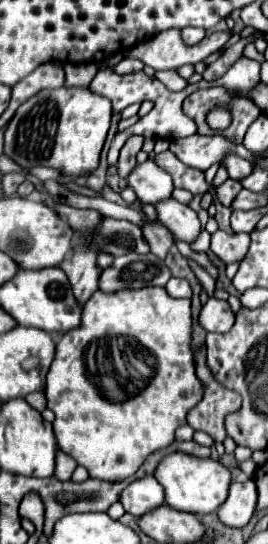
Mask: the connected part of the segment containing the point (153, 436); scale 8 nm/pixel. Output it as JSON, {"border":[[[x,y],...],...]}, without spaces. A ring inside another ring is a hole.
{"border":[[[146,286],[138,290],[124,288],[120,292],[100,292],[96,290],[88,304],[84,304],[82,326],[66,332],[56,344],[56,358],[46,376],[44,388],[48,408],[54,410],[54,432],[62,452],[72,456],[82,464],[92,478],[118,482],[132,476],[142,462],[156,450],[162,450],[174,442],[176,428],[186,424],[188,412],[202,400],[204,388],[196,378],[194,352],[192,352],[192,310],[190,300],[172,298],[160,286]],[[124,336],[132,342],[132,366],[144,372],[144,378],[132,388],[132,396],[110,396],[112,394],[112,374],[116,372],[110,356],[100,342]],[[90,354],[104,354],[100,362],[90,362]]]}

